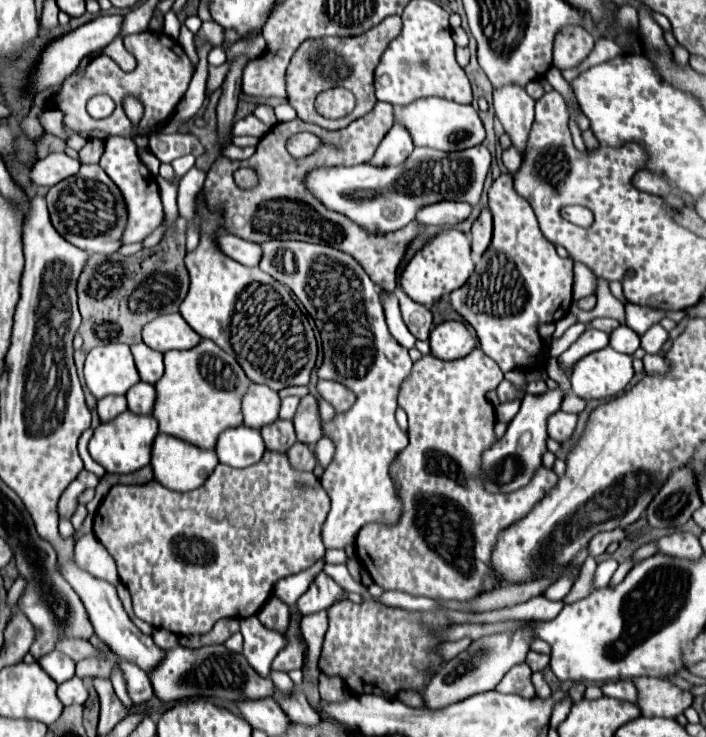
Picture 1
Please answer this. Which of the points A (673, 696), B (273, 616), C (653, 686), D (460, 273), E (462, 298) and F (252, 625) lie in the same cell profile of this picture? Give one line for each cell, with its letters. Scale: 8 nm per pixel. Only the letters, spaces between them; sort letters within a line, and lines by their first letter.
A C
B
D
E
F

